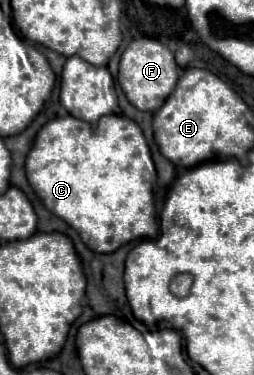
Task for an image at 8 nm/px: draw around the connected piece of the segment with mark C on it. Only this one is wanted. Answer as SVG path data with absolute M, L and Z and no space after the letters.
M74 116L50 120L36 134L34 146L28 152L26 178L36 198L46 206L46 210L68 222L92 252L110 254L132 240L158 236L152 191L156 180L154 162L150 158L150 148L142 130L134 120L126 116L102 116L96 130L88 122L76 120Z

